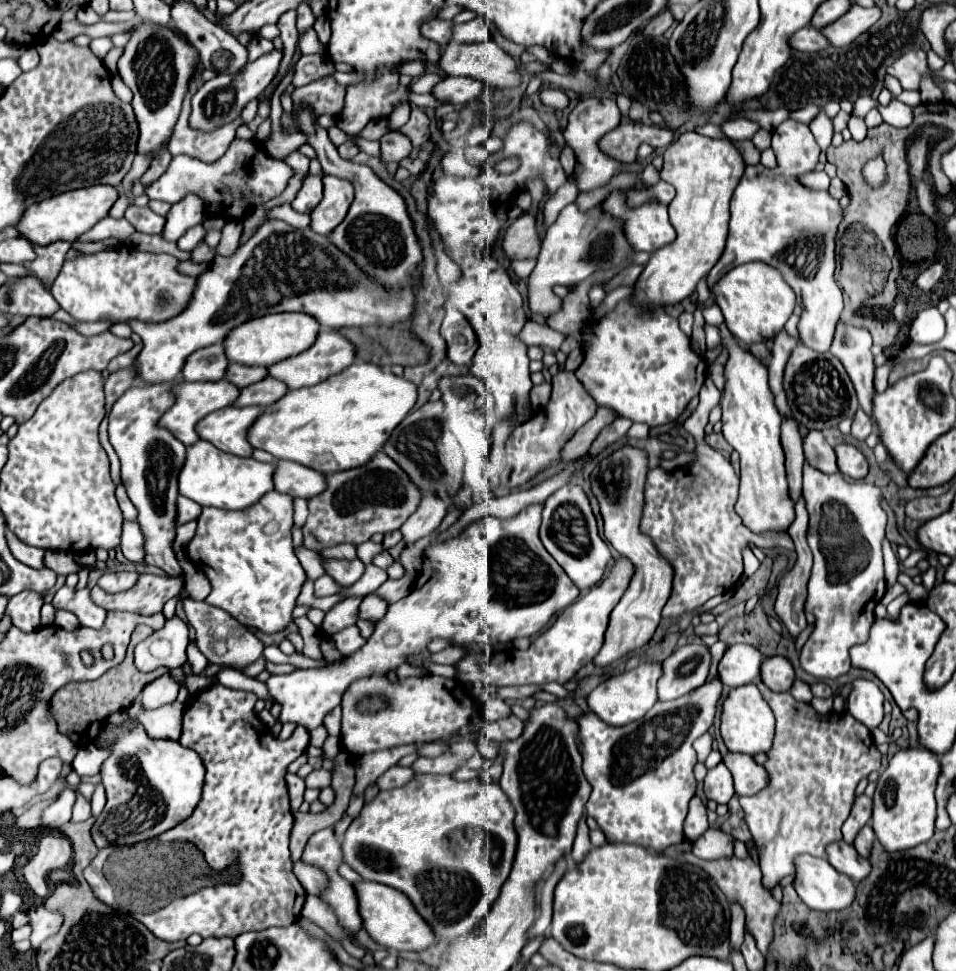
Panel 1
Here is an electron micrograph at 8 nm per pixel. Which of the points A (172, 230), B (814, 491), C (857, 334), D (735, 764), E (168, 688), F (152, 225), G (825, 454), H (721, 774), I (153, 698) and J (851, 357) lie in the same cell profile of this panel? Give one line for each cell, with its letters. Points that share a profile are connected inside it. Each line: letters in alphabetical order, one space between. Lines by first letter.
A
B
C J
D
E I
F
G
H

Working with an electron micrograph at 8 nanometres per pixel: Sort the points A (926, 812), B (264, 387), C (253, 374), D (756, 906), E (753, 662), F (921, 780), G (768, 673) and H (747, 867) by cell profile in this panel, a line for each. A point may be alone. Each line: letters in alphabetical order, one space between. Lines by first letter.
A F
B
C
D H
E
G

